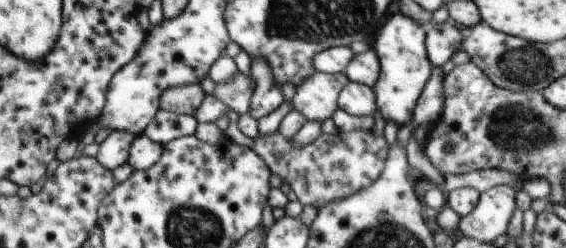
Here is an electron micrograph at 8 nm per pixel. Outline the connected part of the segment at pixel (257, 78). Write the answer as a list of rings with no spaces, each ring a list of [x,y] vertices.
[[[261,56],[251,61],[251,78],[255,82],[255,90],[249,100],[248,113],[259,120],[281,106],[284,102],[283,93],[273,78],[269,62]]]

